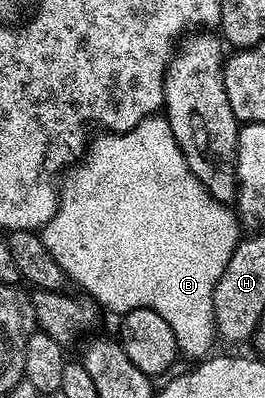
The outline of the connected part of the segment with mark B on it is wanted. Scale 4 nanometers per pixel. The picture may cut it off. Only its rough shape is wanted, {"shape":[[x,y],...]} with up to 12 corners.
{"shape":[[164,116],[88,143],[43,228],[98,307],[215,343],[239,219]]}

